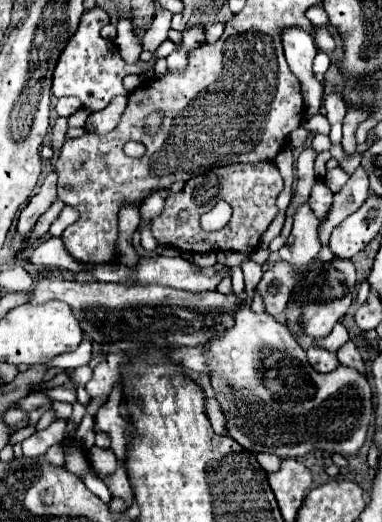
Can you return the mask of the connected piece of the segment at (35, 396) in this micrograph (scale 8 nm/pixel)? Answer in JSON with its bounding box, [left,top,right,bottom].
[16,391,50,411]

